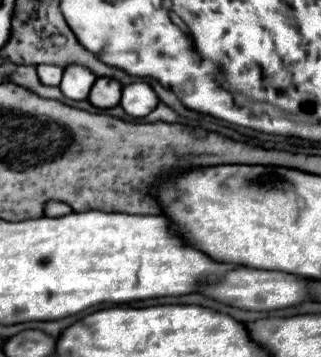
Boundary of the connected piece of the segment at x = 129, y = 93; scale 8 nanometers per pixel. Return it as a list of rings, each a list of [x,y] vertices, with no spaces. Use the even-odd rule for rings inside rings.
[[[139,80],[139,82],[133,82],[123,88],[123,96],[121,96],[119,104],[125,108],[125,112],[129,116],[143,118],[159,104],[159,98],[149,82]]]

